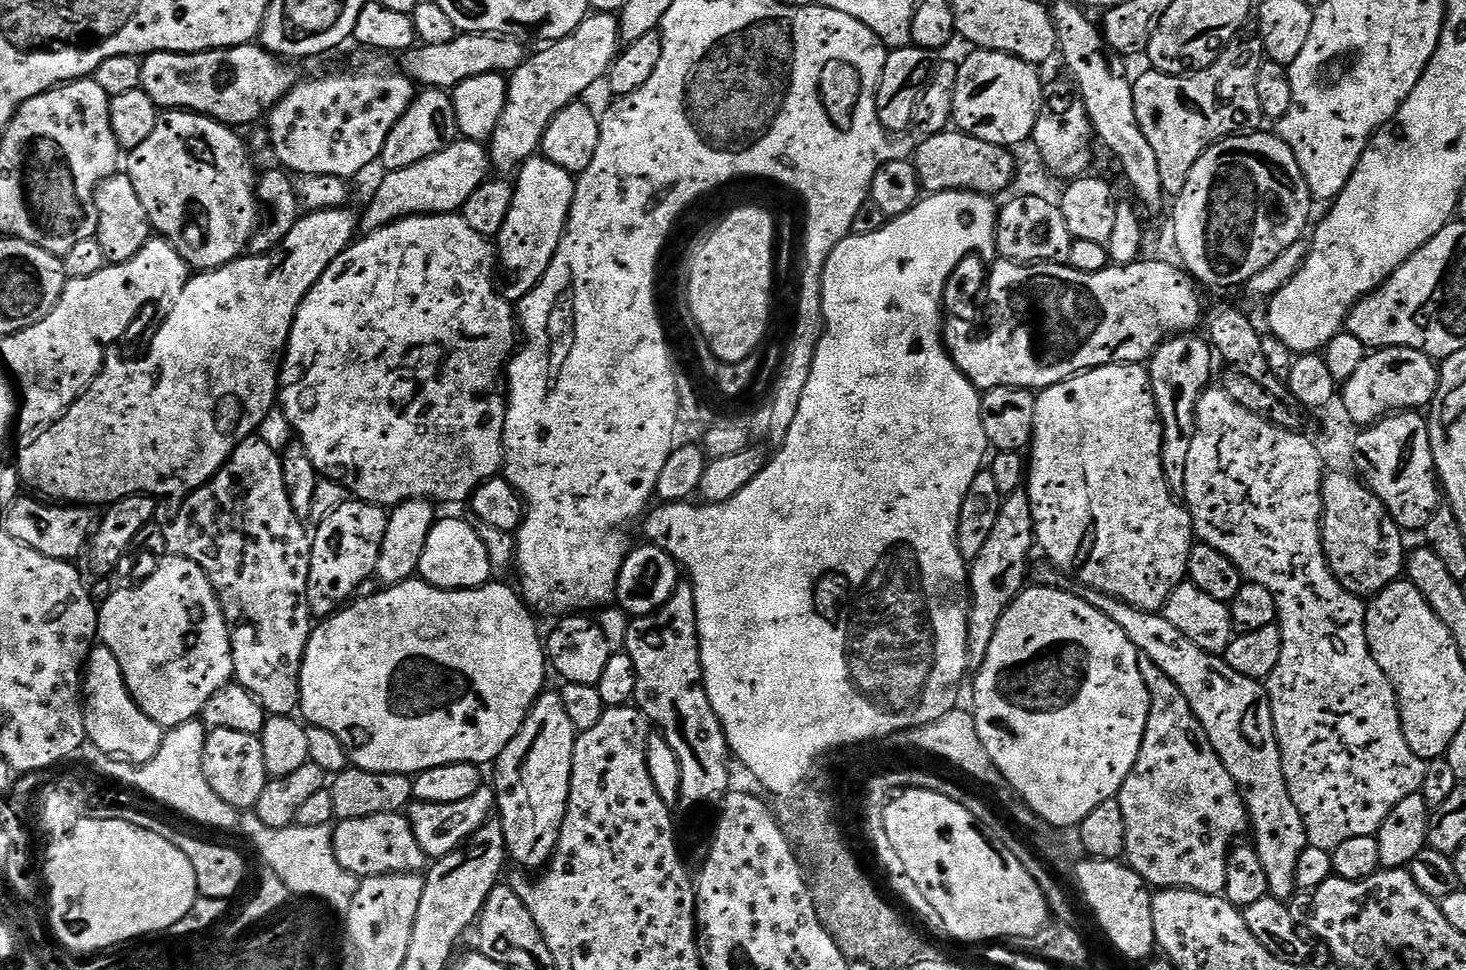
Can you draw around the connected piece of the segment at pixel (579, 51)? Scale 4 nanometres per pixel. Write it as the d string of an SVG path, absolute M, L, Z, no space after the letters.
M593 11L566 38L551 41L541 52L533 51L525 60L522 67L516 69L511 75L508 87L508 104L505 112L497 124L496 132L490 139L490 160L493 165L500 168L519 169L520 165L531 156L541 151L544 135L550 122L568 104L577 103L587 88L595 86L599 80L603 81L612 70L612 64L622 51L622 37L620 34L620 21L613 13Z

